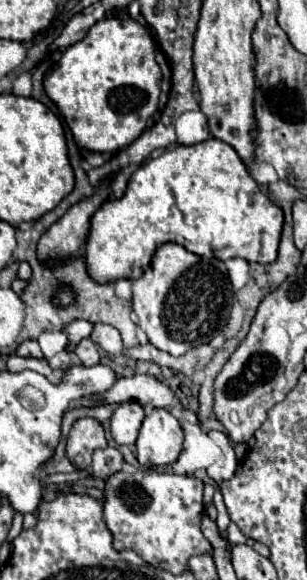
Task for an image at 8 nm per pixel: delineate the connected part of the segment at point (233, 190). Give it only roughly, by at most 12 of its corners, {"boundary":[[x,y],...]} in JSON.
{"boundary":[[217,139],[147,159],[91,217],[95,283],[155,249],[273,263],[283,211]]}

